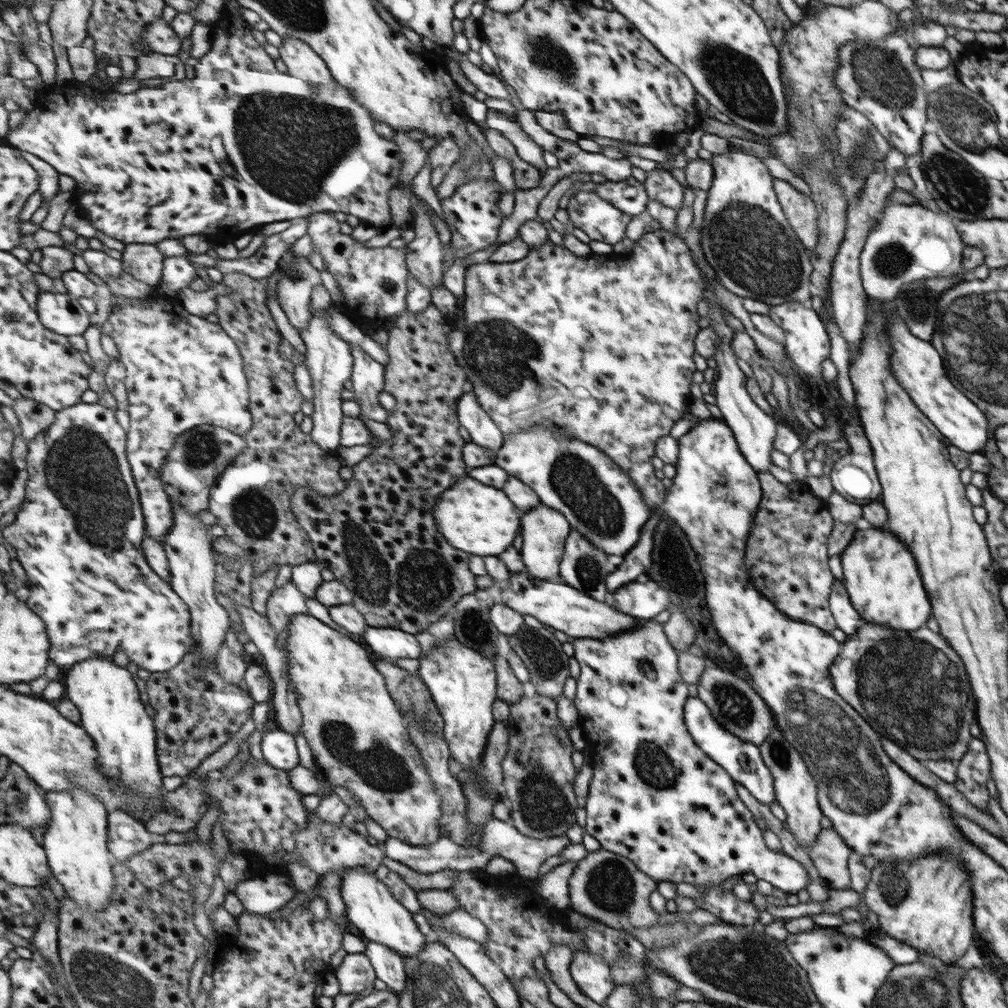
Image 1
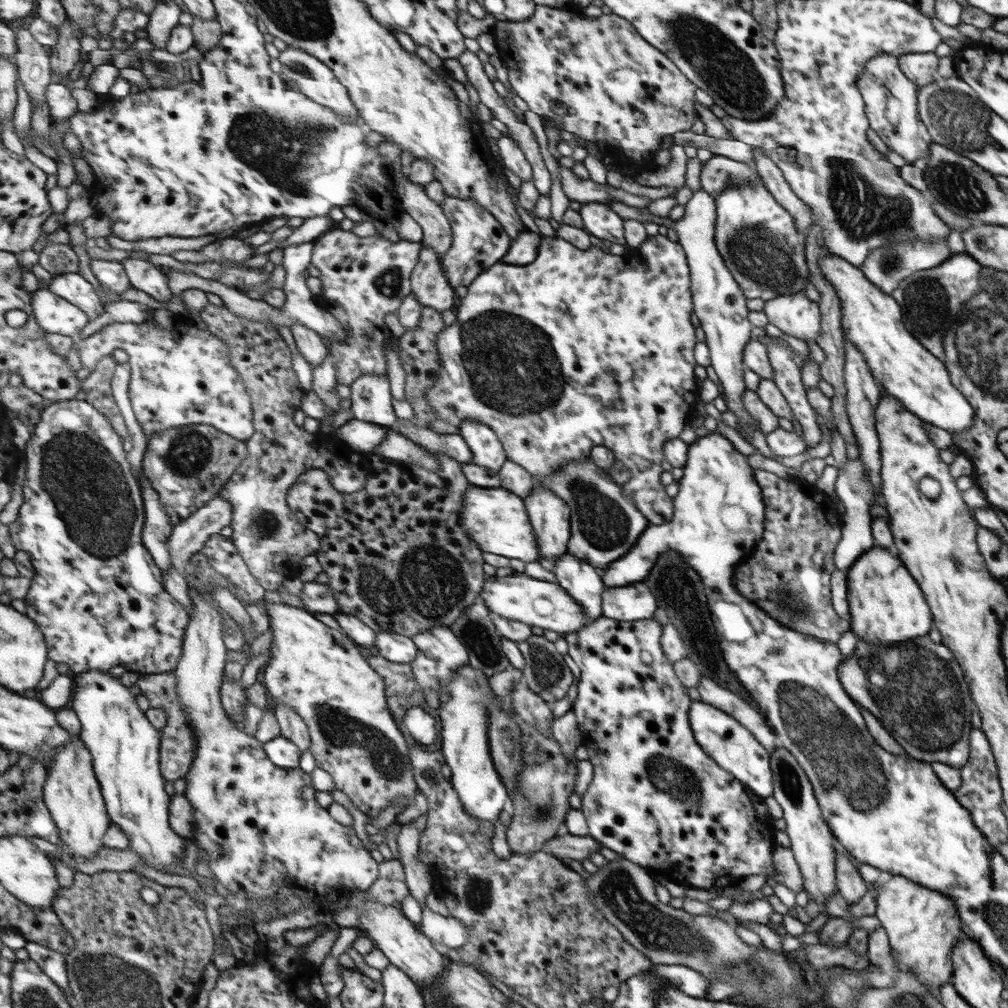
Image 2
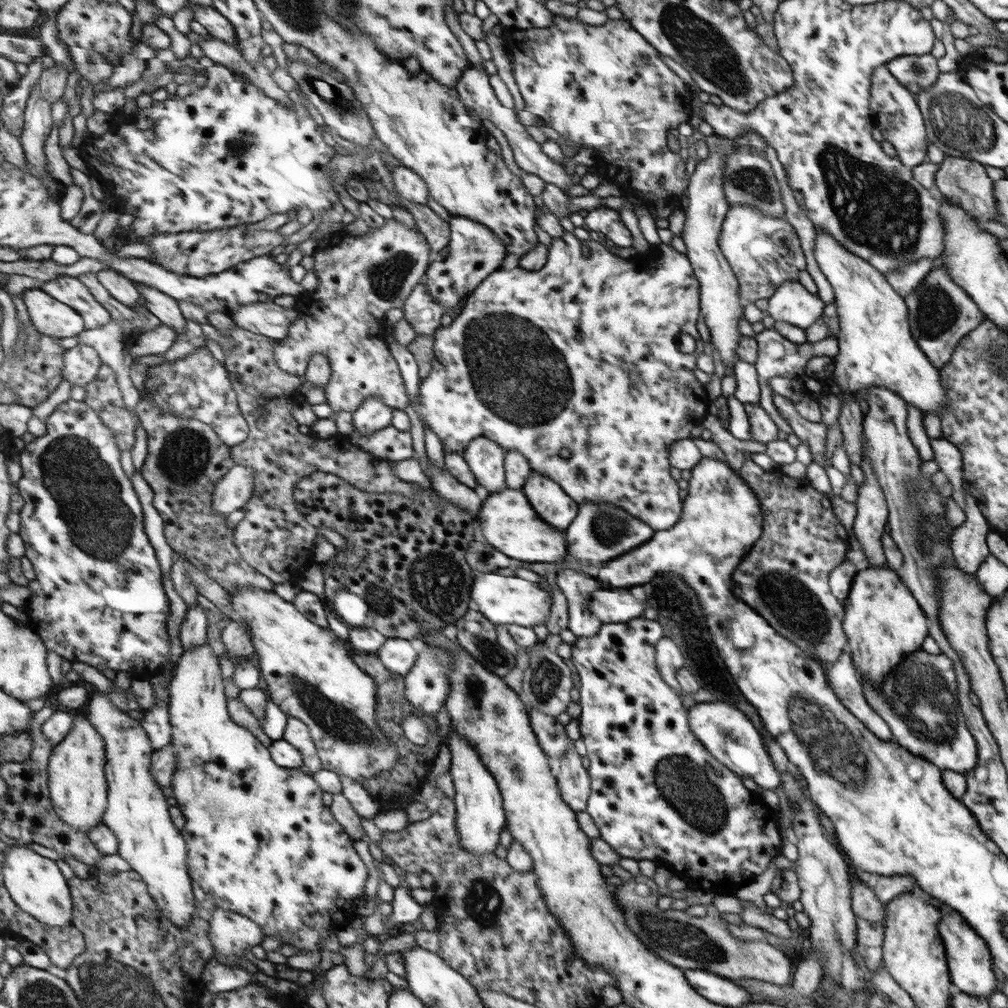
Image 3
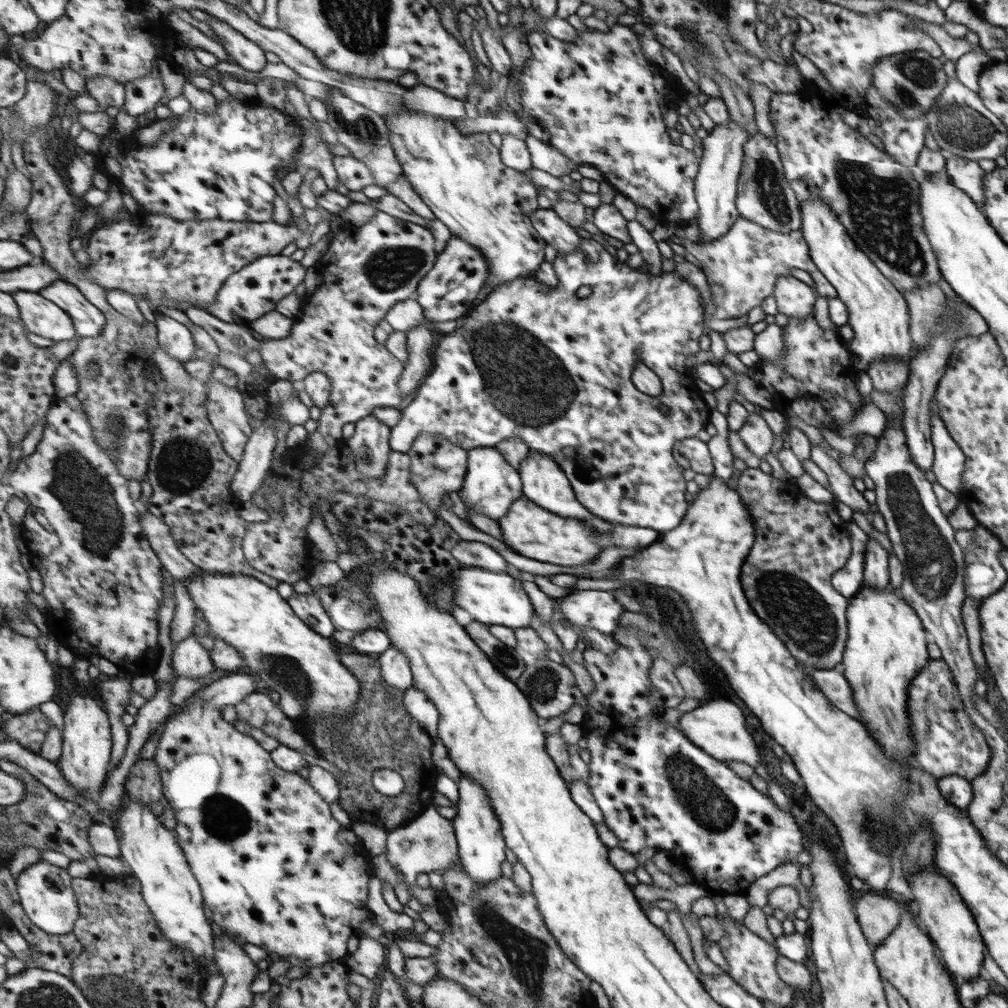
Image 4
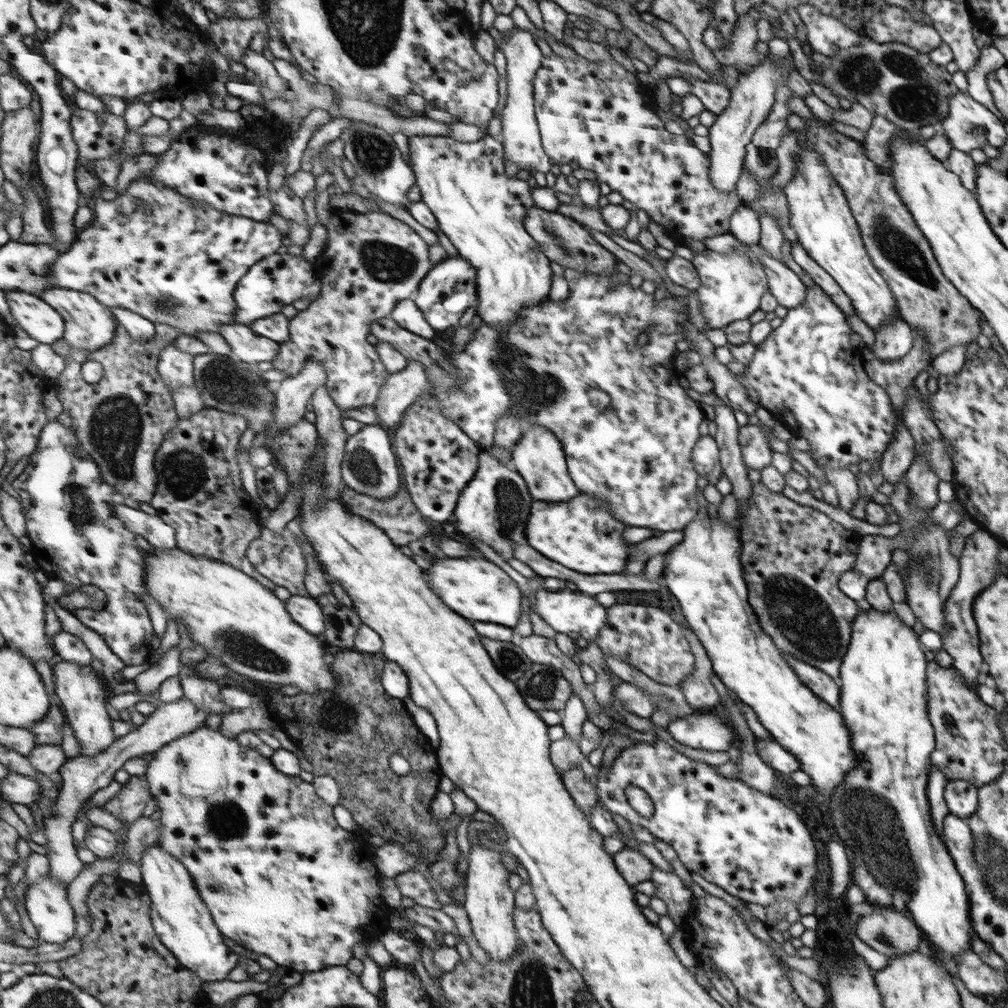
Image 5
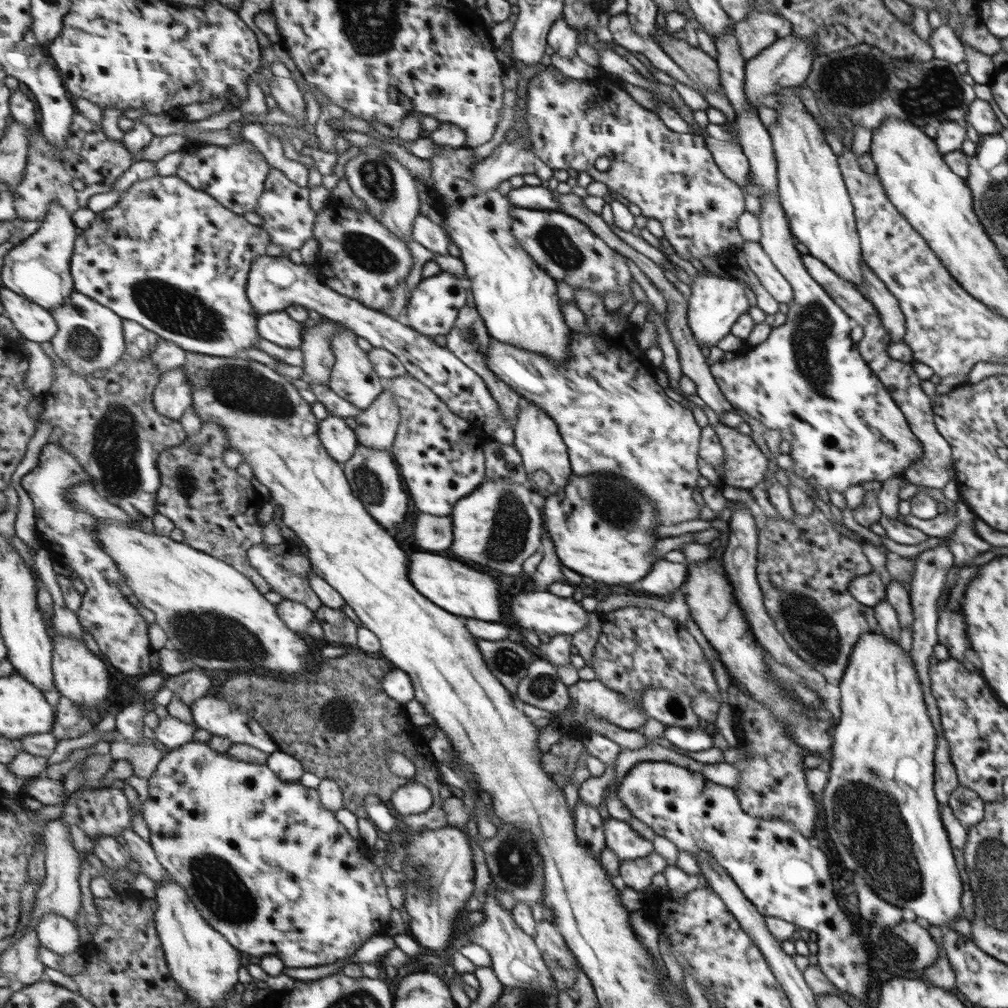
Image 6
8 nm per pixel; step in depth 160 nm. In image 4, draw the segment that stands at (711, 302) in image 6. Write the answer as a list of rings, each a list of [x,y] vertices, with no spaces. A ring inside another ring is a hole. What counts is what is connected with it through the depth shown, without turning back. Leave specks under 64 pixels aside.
[[[739,216],[731,225],[727,236],[711,242],[693,242],[684,237],[681,239],[687,256],[695,259],[705,275],[705,281],[711,290],[714,287],[714,315],[722,318],[743,316],[752,308],[759,307],[761,301],[773,294],[777,277],[789,275],[789,268],[804,270],[811,275],[817,295],[823,298],[835,298],[836,288],[819,272],[818,267],[809,260],[805,238],[801,232],[779,233],[763,228],[753,221]]]

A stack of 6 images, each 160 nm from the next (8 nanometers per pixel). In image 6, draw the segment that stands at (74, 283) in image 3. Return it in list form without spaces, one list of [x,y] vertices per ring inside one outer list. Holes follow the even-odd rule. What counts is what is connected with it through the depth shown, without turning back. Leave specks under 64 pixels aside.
[[[76,290],[63,306],[51,312],[58,324],[58,334],[51,342],[54,352],[76,374],[102,374],[113,368],[127,353],[124,318],[107,305],[99,304],[99,301]]]

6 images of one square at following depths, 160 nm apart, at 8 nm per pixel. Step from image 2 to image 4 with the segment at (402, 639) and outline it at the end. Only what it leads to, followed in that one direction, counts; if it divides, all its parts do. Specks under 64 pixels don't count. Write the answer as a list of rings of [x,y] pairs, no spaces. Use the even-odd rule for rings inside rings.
[[[396,648],[381,653],[383,678],[395,688],[407,691],[414,685],[414,676],[408,658]]]

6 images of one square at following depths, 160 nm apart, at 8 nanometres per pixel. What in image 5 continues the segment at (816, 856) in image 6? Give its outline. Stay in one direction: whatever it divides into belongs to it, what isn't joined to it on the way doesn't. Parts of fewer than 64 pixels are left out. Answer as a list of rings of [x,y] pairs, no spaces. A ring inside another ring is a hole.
[[[656,739],[653,745],[637,741],[633,747],[620,751],[607,773],[599,767],[597,769],[597,803],[669,844],[676,858],[689,872],[699,874],[703,880],[716,884],[745,904],[765,907],[777,899],[785,899],[798,905],[805,898],[807,888],[811,886],[811,878],[815,876],[815,848],[803,822],[789,807],[785,808],[779,799],[759,792],[741,780],[717,776],[713,767],[685,758],[660,739]],[[629,785],[643,790],[653,803],[653,814],[649,818],[637,814],[629,806],[624,795],[624,788]]]

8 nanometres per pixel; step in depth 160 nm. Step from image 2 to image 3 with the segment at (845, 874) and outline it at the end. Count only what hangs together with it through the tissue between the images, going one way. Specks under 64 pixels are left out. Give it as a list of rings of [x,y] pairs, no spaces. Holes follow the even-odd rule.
[[[856,879],[852,882],[852,892],[850,907],[859,918],[871,923],[881,923],[883,925],[883,906],[879,902],[878,896],[865,883]]]

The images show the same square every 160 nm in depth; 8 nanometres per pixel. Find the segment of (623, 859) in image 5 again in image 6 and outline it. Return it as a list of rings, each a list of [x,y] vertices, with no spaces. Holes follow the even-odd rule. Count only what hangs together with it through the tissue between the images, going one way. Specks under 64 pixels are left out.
[[[654,851],[643,858],[623,860],[618,866],[619,883],[637,892],[644,892],[651,884],[651,876],[663,872],[666,866],[665,859]]]

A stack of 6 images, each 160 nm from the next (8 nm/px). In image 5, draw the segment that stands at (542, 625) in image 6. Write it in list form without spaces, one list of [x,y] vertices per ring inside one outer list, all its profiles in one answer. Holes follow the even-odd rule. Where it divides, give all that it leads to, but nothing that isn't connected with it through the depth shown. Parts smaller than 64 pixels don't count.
[[[544,588],[541,590],[535,590],[535,602],[533,604],[533,608],[537,614],[549,625],[555,632],[562,632],[563,634],[571,634],[574,632],[576,635],[584,638],[587,643],[590,640],[593,640],[595,636],[597,636],[597,632],[603,628],[603,624],[605,624],[605,607],[601,608],[593,598],[589,598],[589,596],[585,596],[585,594],[575,594],[575,592],[571,592],[570,589],[563,588],[558,590],[557,592],[549,592]]]

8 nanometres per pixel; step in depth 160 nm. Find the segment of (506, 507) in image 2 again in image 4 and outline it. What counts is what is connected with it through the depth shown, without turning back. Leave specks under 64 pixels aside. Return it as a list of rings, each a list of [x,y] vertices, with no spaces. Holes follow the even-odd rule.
[[[525,496],[513,503],[511,508],[508,515],[499,520],[499,524],[503,529],[507,546],[515,548],[523,556],[558,566],[583,566],[597,558],[599,546],[593,542],[595,536],[584,521],[557,516],[547,509],[539,508]]]

